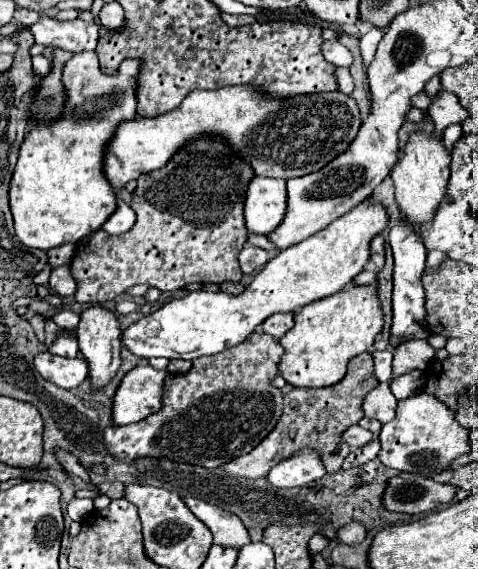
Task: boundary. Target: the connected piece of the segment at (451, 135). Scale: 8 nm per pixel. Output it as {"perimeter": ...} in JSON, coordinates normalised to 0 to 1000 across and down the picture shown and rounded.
{"perimeter":[[[946,218],[929,228],[929,257],[937,257],[937,264],[946,264],[950,250],[967,239],[967,218]]]}

